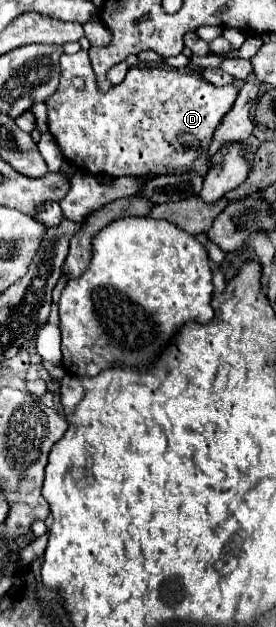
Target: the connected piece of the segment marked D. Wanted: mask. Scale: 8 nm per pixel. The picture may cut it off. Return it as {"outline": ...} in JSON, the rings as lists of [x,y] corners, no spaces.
{"outline":[[[79,50],[75,54],[63,54],[61,56],[61,84],[57,88],[55,94],[51,94],[45,104],[47,104],[47,126],[49,126],[49,132],[53,134],[53,138],[57,140],[63,156],[79,170],[85,170],[89,174],[105,174],[105,176],[111,176],[111,178],[121,178],[121,176],[163,176],[167,172],[189,172],[193,162],[199,160],[199,158],[205,158],[207,152],[209,152],[209,146],[213,142],[213,134],[217,130],[217,126],[221,124],[223,116],[231,110],[233,102],[237,98],[237,88],[227,84],[227,86],[213,86],[209,84],[207,80],[203,80],[199,74],[195,72],[179,72],[179,70],[167,70],[167,68],[155,68],[155,66],[133,66],[129,68],[125,80],[121,84],[117,84],[111,92],[99,92],[97,86],[95,86],[95,80],[93,80],[93,74],[91,74],[91,62],[89,62],[89,56],[85,50]]]}

